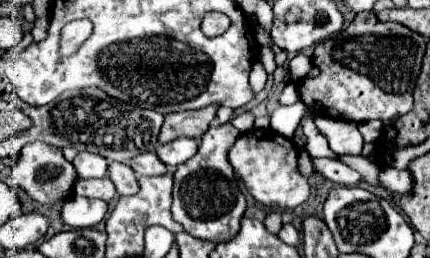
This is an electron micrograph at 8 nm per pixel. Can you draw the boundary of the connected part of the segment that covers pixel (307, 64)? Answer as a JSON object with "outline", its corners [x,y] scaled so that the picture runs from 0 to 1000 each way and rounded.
{"outline":[[[688,209],[688,217],[684,217],[674,240],[670,240],[674,310],[679,310],[684,326],[702,318],[702,310],[716,295],[721,264],[726,264],[726,233],[721,233],[712,209]]]}

